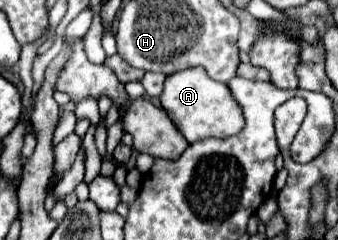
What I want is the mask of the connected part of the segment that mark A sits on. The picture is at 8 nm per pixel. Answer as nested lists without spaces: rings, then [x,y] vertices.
[[[185,69],[169,75],[165,79],[163,93],[159,95],[159,99],[169,119],[189,143],[207,137],[231,137],[243,129],[243,113],[231,97],[231,91],[225,83],[207,77],[205,69]]]

